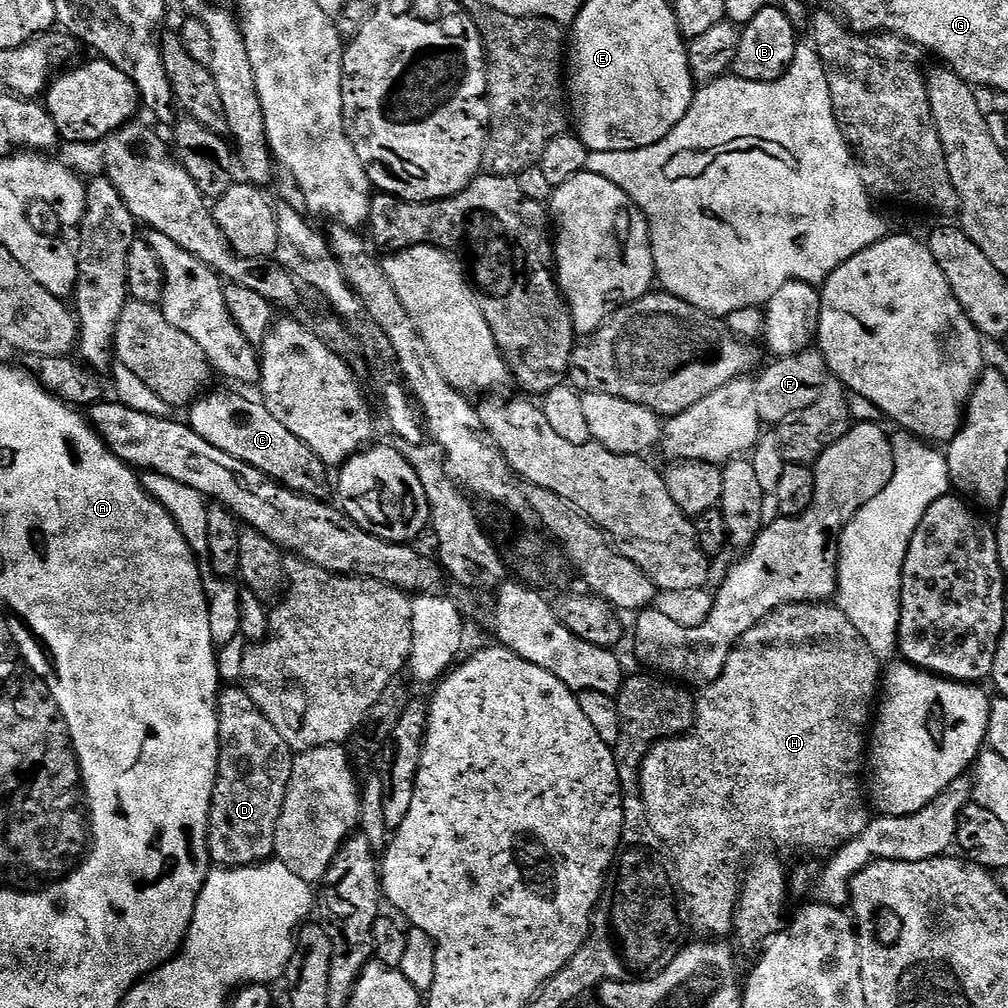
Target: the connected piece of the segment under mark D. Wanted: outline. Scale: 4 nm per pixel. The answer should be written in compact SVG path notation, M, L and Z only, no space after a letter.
M228 686L216 701L218 710L218 734L220 735L220 757L216 771L216 785L208 815L208 854L213 865L222 868L248 868L251 864L263 864L273 859L276 847L274 834L282 806L286 802L286 790L290 786L290 774L294 753L292 747L274 730L274 726L254 706L243 687Z

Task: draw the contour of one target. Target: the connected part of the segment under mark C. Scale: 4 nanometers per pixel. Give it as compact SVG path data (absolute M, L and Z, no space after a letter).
M211 392L201 396L187 409L186 423L194 430L194 434L199 434L205 442L210 442L210 446L218 446L218 450L238 458L238 462L246 462L254 466L254 470L262 470L262 474L271 480L277 480L291 492L313 498L327 497L329 465L322 463L318 454L306 446L306 442L294 438L294 434L290 434L290 430L286 430L286 426L282 426L282 422L278 422L278 418L274 418L274 414L270 414L270 410L266 410L259 399L247 400L236 392Z

